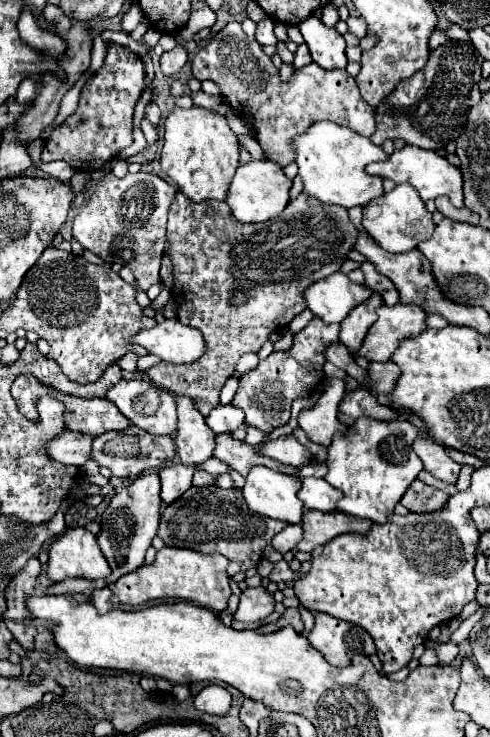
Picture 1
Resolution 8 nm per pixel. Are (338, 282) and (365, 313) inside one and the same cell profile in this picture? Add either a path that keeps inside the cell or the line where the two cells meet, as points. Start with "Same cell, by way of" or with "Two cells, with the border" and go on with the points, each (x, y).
Two cells, with the border (340, 324), (355, 307), (368, 301), (374, 292)

